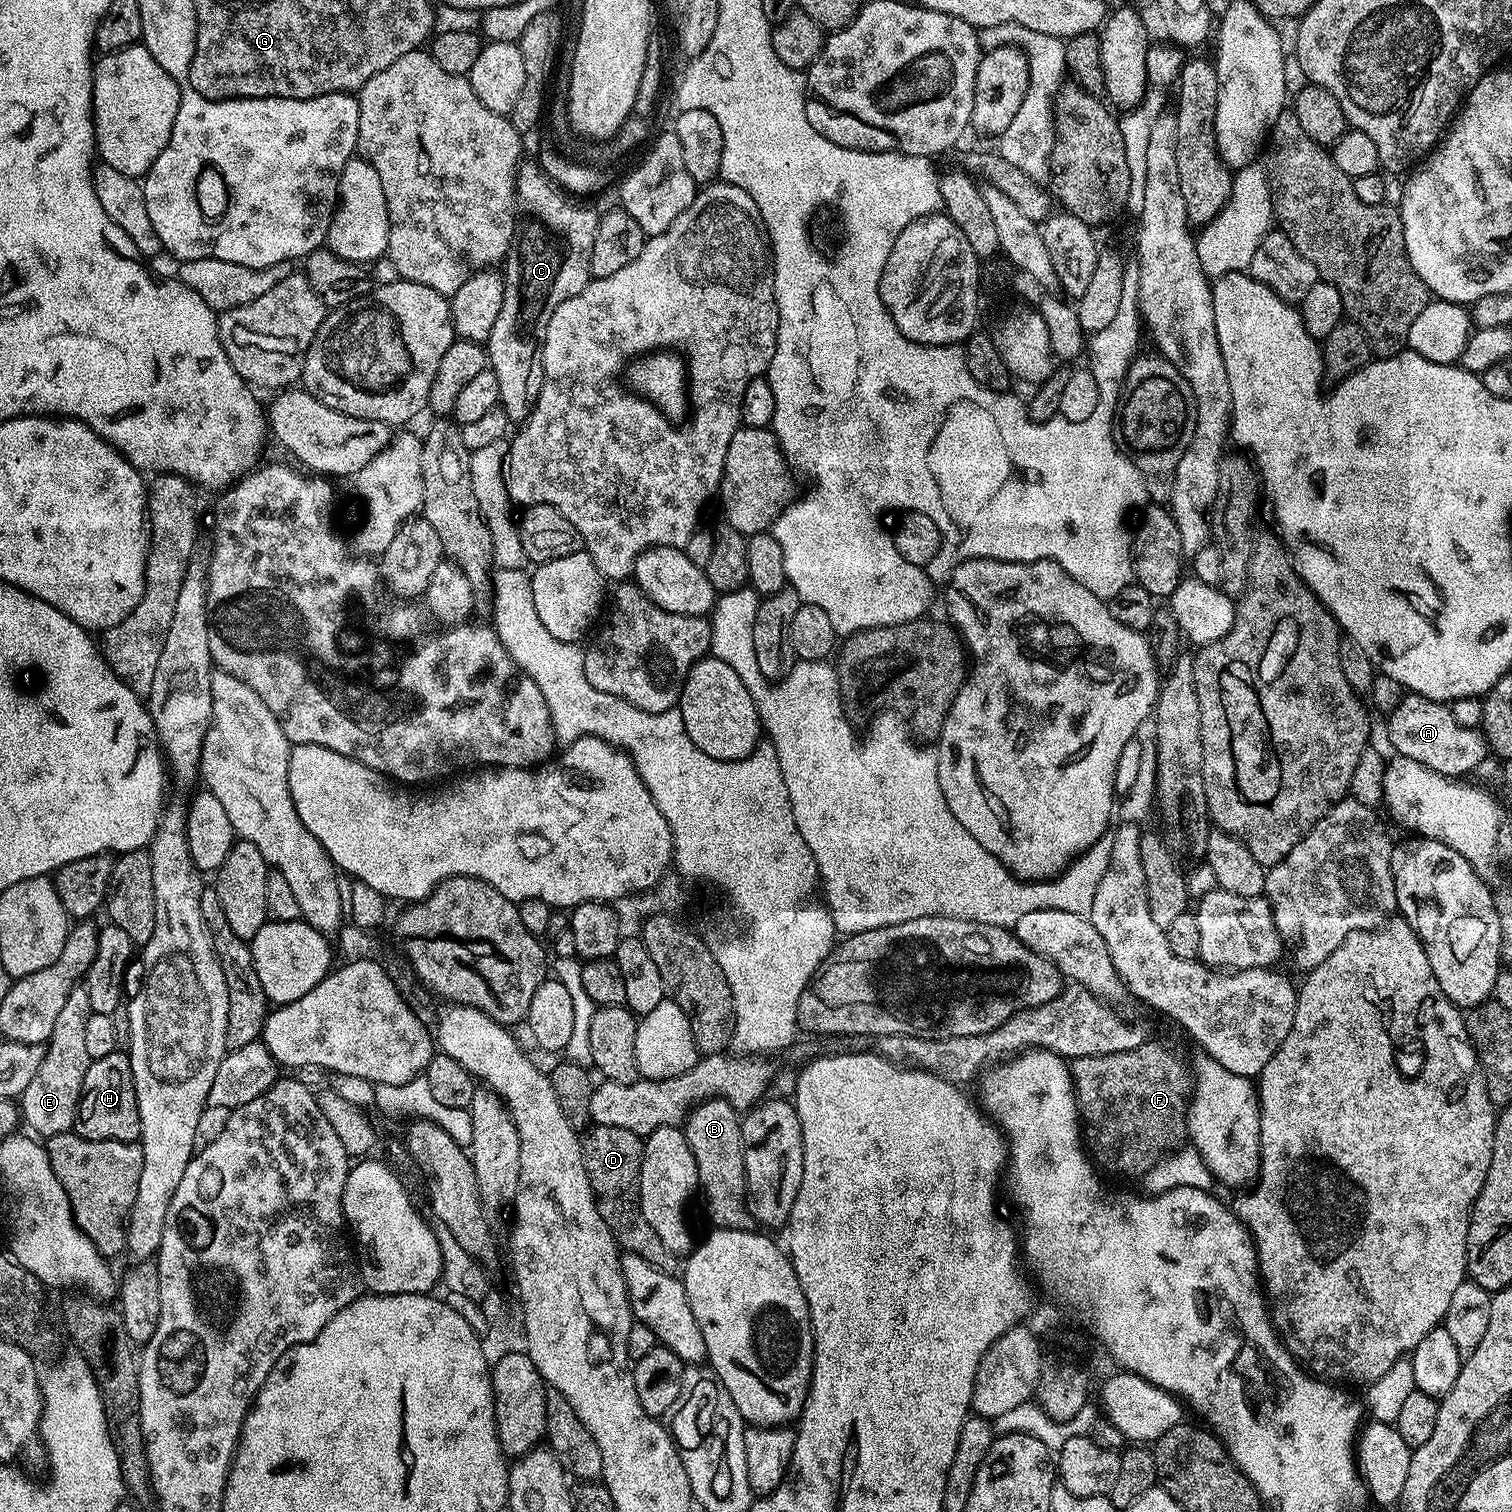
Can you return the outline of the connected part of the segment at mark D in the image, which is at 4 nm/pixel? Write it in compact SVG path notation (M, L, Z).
M597 1124L587 1129L583 1137L584 1165L590 1178L592 1195L596 1198L596 1209L602 1214L602 1222L610 1226L616 1243L624 1252L638 1254L646 1258L656 1268L664 1272L675 1273L678 1268L678 1257L666 1250L662 1238L654 1234L654 1226L646 1222L640 1209L640 1171L642 1170L643 1139L634 1134L634 1130L622 1130L622 1126L602 1126Z

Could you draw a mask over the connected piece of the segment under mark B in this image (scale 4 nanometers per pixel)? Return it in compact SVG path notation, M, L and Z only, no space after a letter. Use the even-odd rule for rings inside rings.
M717 1098L703 1100L696 1105L682 1125L684 1137L698 1166L698 1196L704 1199L704 1212L713 1229L733 1228L751 1232L754 1228L746 1199L748 1183L744 1169L744 1143L740 1133L741 1119L741 1113L735 1106Z

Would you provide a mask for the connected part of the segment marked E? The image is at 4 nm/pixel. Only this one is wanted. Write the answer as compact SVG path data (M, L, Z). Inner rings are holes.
M83 986L73 988L58 1013L58 1022L54 1022L54 1030L45 1047L38 1072L34 1078L30 1078L30 1086L26 1086L24 1093L18 1097L23 1123L28 1123L37 1137L47 1138L73 1131L82 1094L82 1078L86 1078L90 1063L86 1054L85 1031L86 1018L90 1018L92 1013L88 989Z

